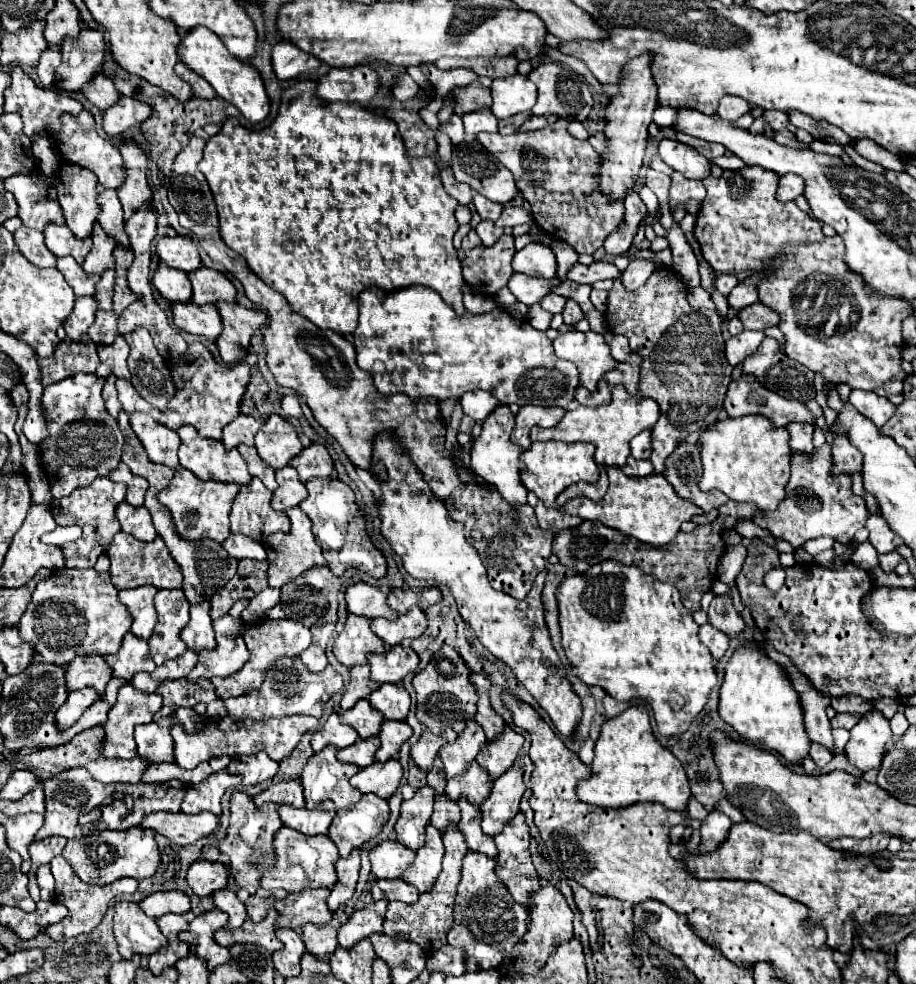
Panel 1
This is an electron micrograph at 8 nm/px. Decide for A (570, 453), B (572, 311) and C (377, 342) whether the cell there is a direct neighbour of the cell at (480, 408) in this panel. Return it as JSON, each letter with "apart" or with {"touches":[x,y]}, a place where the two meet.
{"A":"apart","B":"apart","C":{"touches":[485,391]}}

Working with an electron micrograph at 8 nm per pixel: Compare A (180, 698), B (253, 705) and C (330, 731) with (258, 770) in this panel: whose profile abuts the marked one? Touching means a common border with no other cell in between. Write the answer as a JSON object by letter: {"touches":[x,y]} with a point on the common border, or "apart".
{"A":"apart","B":"apart","C":"apart"}

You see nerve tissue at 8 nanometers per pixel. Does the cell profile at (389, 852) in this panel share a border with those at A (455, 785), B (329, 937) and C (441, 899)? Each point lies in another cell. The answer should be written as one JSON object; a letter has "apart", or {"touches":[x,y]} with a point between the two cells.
{"A":"apart","B":"apart","C":"apart"}

